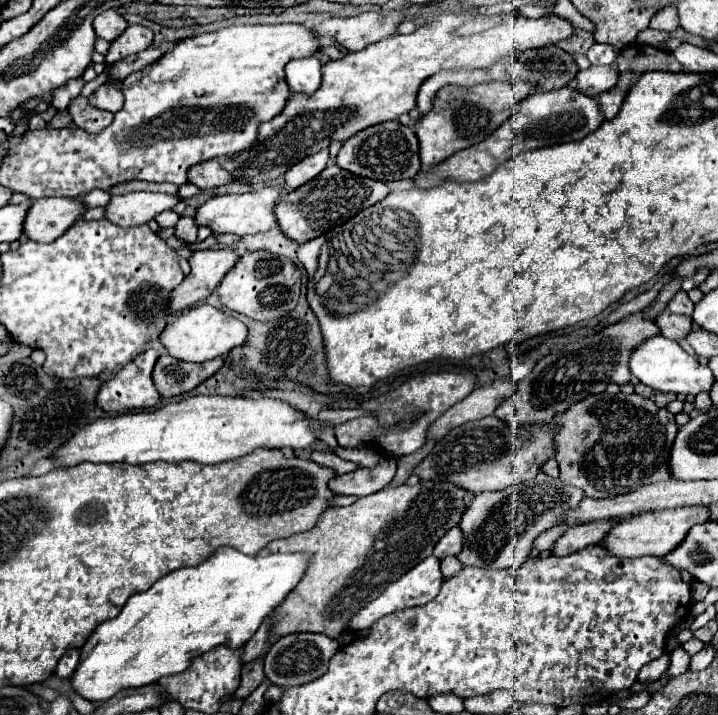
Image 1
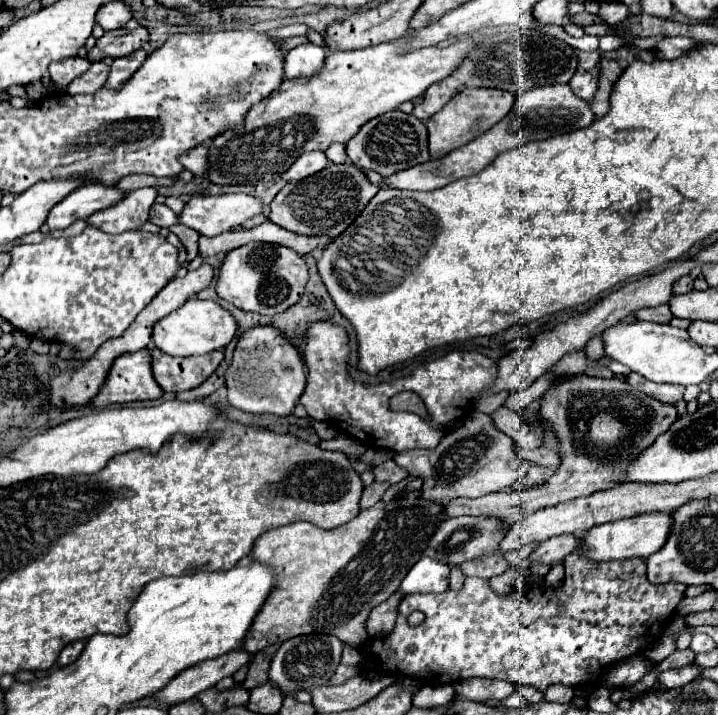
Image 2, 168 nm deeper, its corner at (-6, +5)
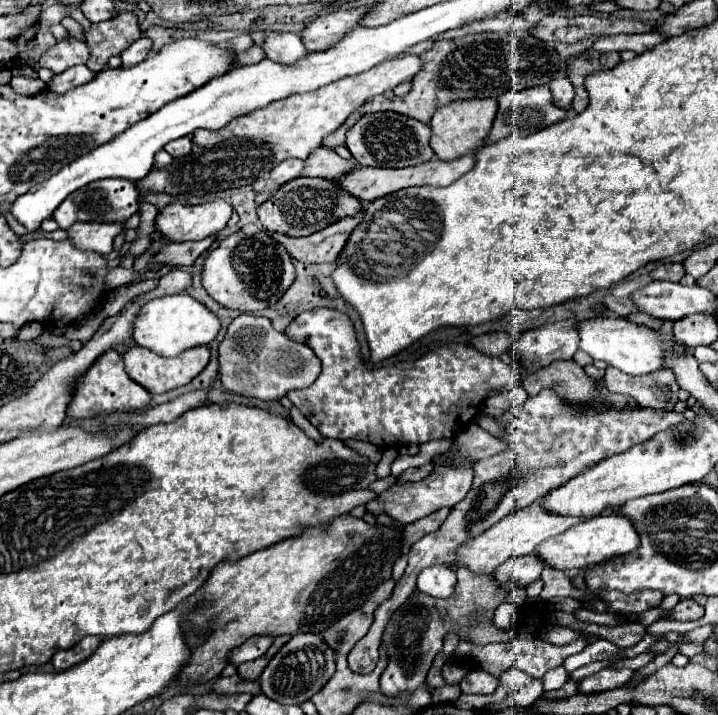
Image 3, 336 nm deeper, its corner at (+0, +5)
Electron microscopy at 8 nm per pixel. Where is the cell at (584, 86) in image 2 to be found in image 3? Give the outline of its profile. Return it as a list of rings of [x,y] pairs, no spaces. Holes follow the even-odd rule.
[[[552,78],[548,88],[552,92],[554,106],[568,110],[570,104],[572,104],[572,98],[574,98],[574,86],[570,84],[570,80],[568,78]]]

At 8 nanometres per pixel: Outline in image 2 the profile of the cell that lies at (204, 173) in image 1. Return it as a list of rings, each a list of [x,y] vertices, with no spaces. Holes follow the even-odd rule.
[[[200,144],[194,150],[190,150],[188,154],[180,156],[180,162],[184,164],[186,170],[190,170],[194,176],[204,178],[208,174],[208,146]]]

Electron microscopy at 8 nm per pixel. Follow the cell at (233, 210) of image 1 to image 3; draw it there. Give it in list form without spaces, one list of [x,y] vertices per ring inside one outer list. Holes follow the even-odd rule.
[[[214,200],[200,206],[168,204],[156,216],[156,232],[170,242],[202,240],[220,232],[228,218],[232,216],[232,206],[224,200]]]

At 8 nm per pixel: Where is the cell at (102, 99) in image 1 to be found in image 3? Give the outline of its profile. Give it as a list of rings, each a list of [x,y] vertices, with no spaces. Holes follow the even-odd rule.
[[[142,36],[140,40],[136,40],[136,42],[122,54],[122,66],[134,66],[134,64],[142,62],[142,60],[148,56],[150,48],[152,48],[152,40],[146,38],[146,36]]]

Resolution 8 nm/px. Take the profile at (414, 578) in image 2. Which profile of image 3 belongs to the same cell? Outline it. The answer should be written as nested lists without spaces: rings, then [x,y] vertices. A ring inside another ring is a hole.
[[[430,566],[418,574],[418,590],[436,598],[448,598],[454,594],[456,574],[448,566]]]

